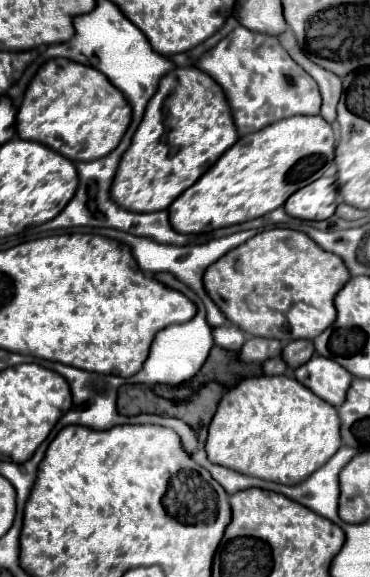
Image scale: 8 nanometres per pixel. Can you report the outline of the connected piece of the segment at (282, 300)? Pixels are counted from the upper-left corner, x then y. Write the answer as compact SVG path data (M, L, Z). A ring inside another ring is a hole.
M269 229L269 231L263 231L263 233L257 233L253 239L249 239L247 243L239 245L237 249L229 251L227 255L223 255L217 263L213 263L207 271L205 271L205 289L209 291L209 295L213 297L213 301L219 305L219 309L225 313L225 317L235 323L237 327L241 327L247 335L253 335L253 337L271 337L271 339L279 339L281 343L291 343L293 339L315 339L321 331L325 331L327 327L331 327L333 319L337 317L337 309L335 309L335 295L339 291L339 287L345 287L345 283L351 279L349 275L349 269L343 265L343 259L333 255L333 253L327 253L325 249L321 249L313 239L309 239L309 235L305 235L303 231L297 231L297 229Z

